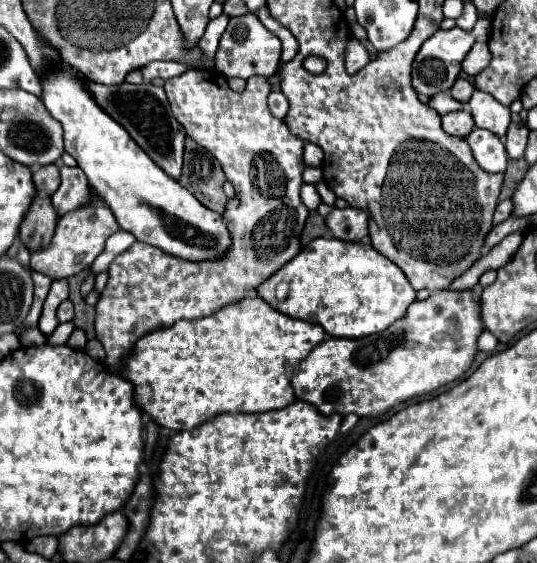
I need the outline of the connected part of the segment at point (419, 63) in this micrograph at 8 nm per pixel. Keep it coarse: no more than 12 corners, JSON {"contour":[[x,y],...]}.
{"contour":[[491,19],[424,41],[412,87],[426,97],[450,89],[466,53],[488,42]]}

